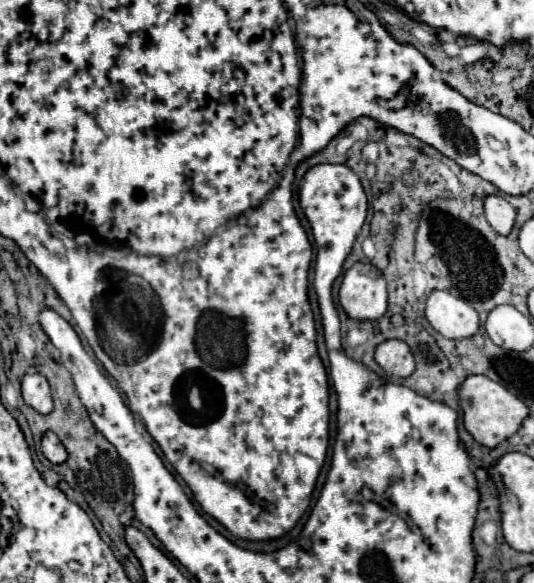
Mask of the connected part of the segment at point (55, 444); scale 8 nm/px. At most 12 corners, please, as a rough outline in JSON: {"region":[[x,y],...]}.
{"region":[[53,431],[41,439],[41,451],[51,463],[63,463],[67,451]]}

